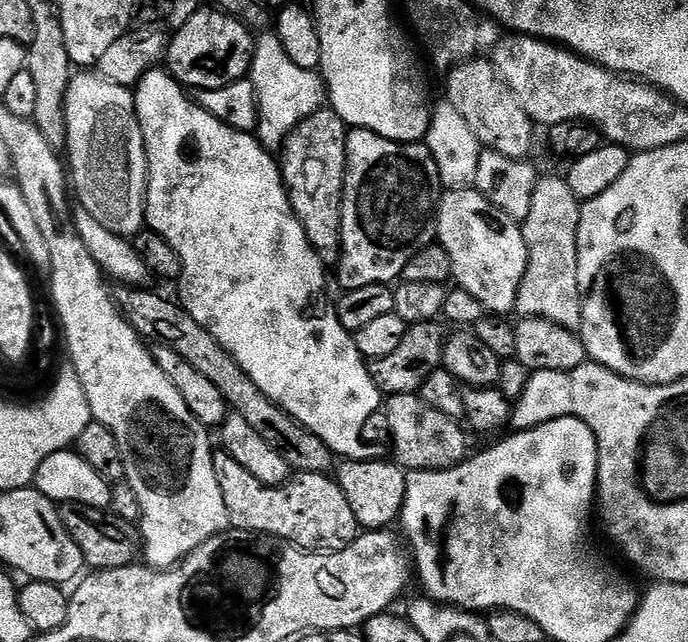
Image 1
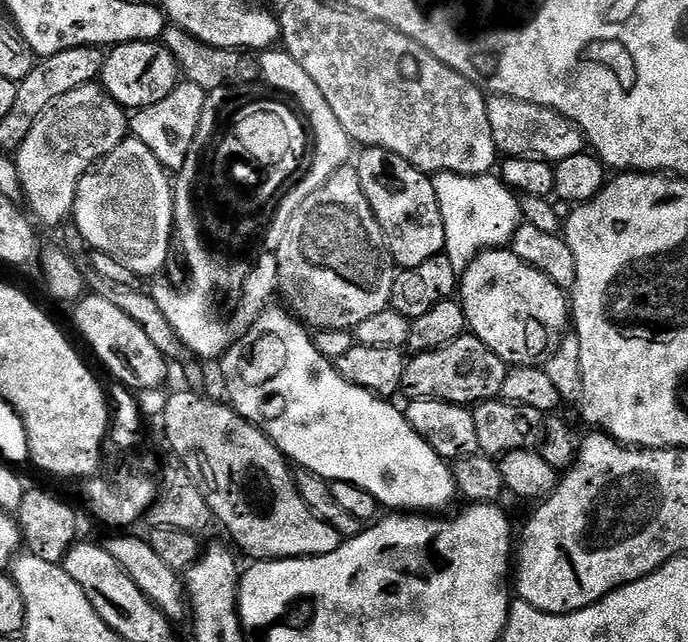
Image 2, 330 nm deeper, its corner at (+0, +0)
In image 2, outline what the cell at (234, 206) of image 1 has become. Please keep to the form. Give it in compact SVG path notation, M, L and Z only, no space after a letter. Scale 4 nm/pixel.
M266 307L249 332L229 346L219 361L228 387L227 399L237 414L261 428L293 465L309 468L330 482L341 480L362 486L385 509L436 514L452 499L457 499L451 467L408 425L407 415L385 397L375 396L342 378L335 363L318 350L309 329L291 311L281 308Z

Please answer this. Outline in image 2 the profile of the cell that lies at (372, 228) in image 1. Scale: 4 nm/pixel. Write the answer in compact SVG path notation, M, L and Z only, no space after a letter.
M365 147L360 164L355 165L362 190L374 210L374 218L384 231L384 238L392 257L400 268L413 268L426 262L426 258L441 255L444 250L446 230L438 206L432 176L419 172L413 164L385 148Z

